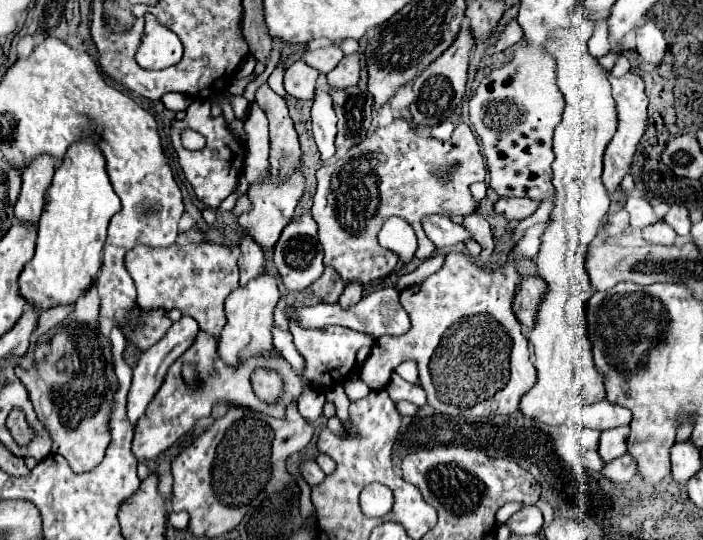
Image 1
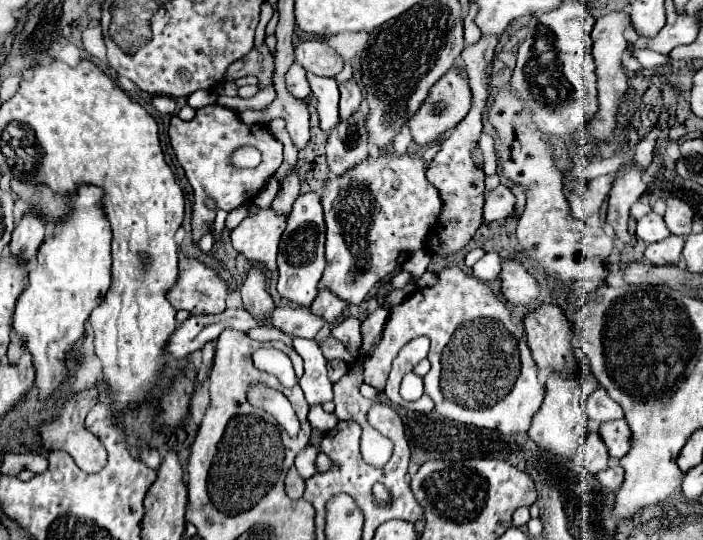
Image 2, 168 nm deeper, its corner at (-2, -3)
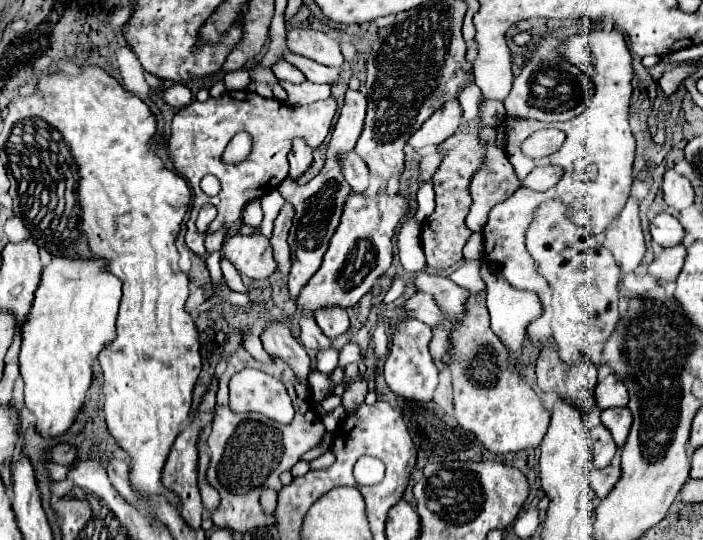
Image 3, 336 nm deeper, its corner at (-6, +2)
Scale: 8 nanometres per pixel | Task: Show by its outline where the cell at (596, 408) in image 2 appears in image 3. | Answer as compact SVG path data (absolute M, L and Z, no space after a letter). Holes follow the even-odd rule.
M610 374L604 380L598 382L596 386L596 406L600 410L606 408L622 408L628 404L628 392L626 386L622 384L622 380L618 380L618 376Z

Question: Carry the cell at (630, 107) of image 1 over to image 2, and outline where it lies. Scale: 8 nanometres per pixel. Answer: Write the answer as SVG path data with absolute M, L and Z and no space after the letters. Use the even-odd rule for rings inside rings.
M626 171L612 185L608 197L606 223L612 225L614 235L620 243L630 243L630 233L628 233L630 207L640 199L644 191L646 191L646 183L640 179L638 171Z

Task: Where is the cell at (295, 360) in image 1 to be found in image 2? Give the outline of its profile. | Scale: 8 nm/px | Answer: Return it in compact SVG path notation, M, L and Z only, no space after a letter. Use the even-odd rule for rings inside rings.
M312 407L310 413L308 413L308 419L310 419L312 427L318 427L322 431L330 431L338 423L336 415L334 413L326 413L322 407Z

